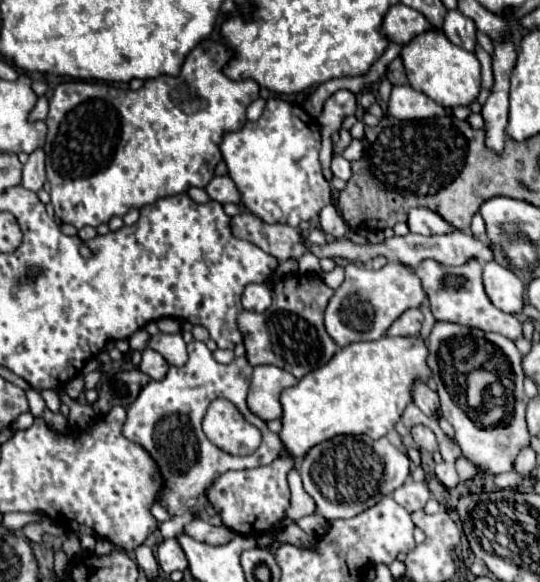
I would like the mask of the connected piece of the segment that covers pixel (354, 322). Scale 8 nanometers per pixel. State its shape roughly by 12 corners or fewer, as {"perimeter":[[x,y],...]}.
{"perimeter":[[347,264],[327,304],[339,348],[379,340],[427,298],[407,266]]}

